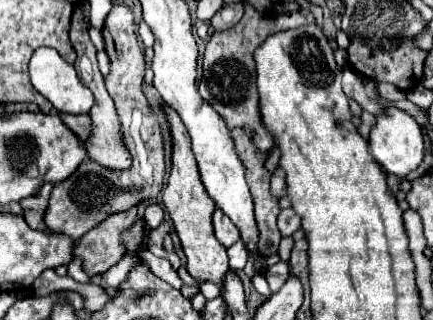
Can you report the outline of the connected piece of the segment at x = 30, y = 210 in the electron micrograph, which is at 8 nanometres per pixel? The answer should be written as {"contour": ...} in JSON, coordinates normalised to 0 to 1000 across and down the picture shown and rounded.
{"contour":[[[104,572],[81,609],[58,616],[58,622],[44,628],[48,647],[53,647],[53,678],[58,678],[58,691],[67,697],[67,709],[109,722],[109,709],[99,703],[99,666],[104,666],[104,653],[109,653],[109,628],[113,628],[118,591],[122,591],[122,578],[118,578],[118,572]]]}

